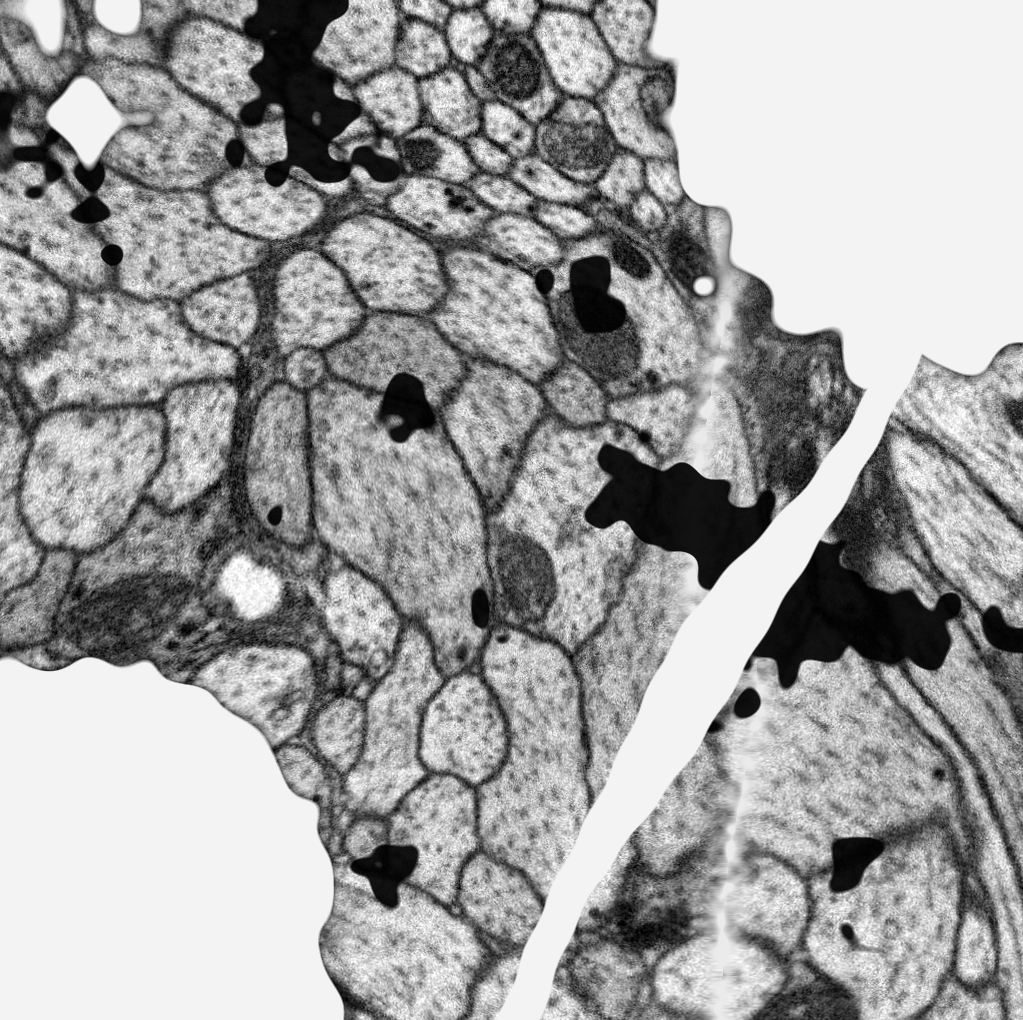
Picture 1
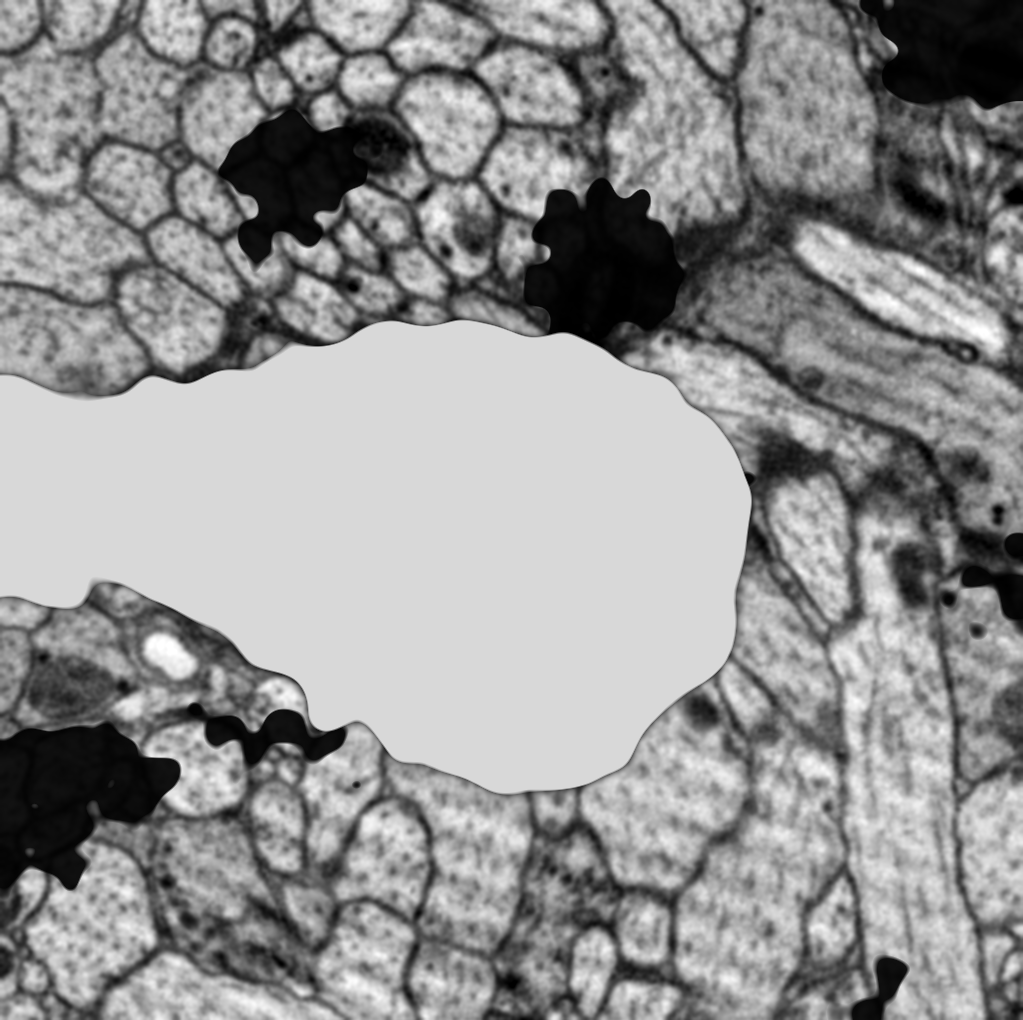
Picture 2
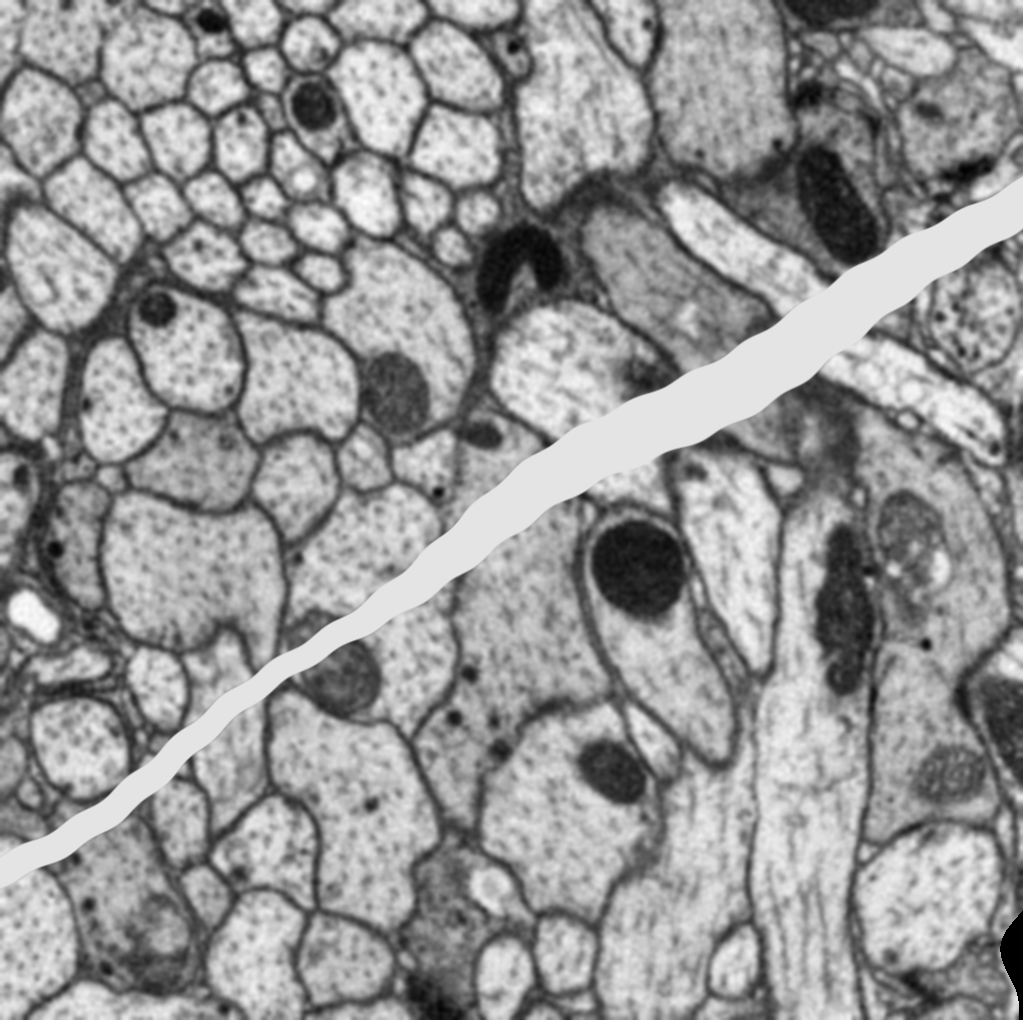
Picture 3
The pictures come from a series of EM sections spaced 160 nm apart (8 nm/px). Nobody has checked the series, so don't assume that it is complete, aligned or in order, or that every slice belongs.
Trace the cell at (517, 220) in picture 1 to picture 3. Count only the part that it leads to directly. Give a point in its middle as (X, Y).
(277, 291)

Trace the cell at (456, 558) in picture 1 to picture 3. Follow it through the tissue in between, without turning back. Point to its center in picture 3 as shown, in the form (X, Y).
(176, 576)

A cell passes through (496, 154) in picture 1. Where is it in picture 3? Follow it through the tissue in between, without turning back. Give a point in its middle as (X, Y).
(263, 198)

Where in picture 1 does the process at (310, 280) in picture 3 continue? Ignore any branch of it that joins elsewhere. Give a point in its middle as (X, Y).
(567, 223)

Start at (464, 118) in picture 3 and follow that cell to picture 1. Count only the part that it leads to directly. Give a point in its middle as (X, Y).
(647, 113)

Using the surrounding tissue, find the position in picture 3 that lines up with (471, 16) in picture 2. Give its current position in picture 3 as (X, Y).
(423, 3)

